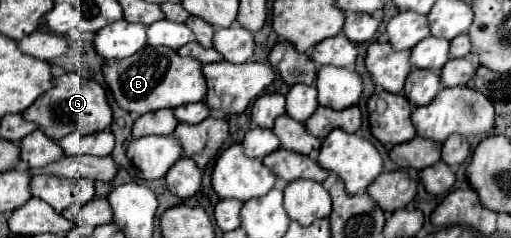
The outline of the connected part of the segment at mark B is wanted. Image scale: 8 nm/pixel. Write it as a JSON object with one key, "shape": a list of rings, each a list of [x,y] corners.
{"shape":[[[146,46],[126,60],[106,60],[102,74],[116,104],[134,114],[148,114],[160,108],[178,108],[182,104],[202,102],[206,96],[202,64],[194,58],[182,58],[176,50],[164,46]]]}

